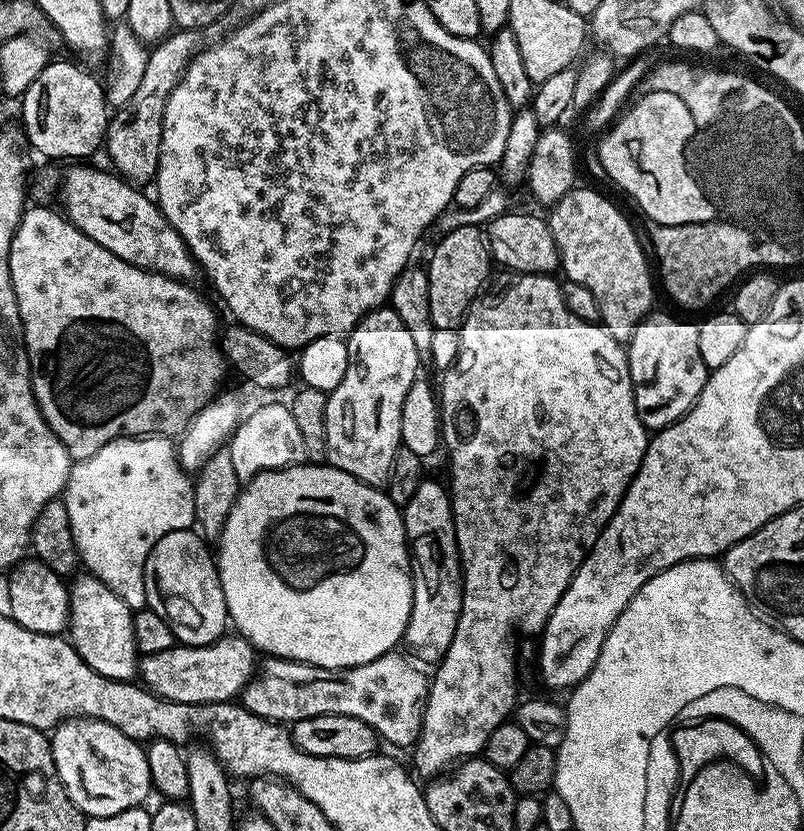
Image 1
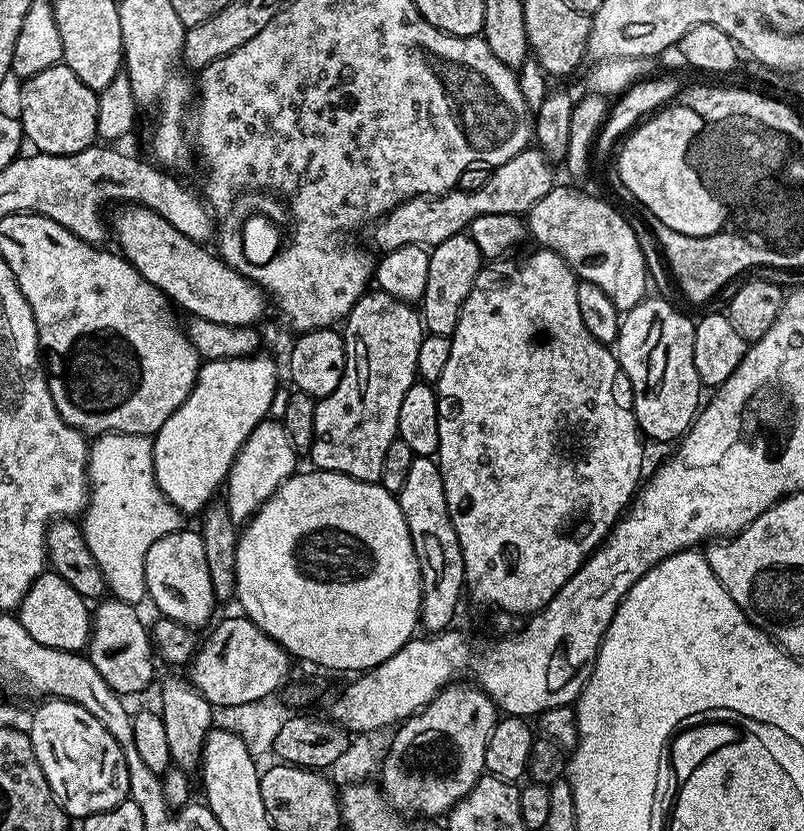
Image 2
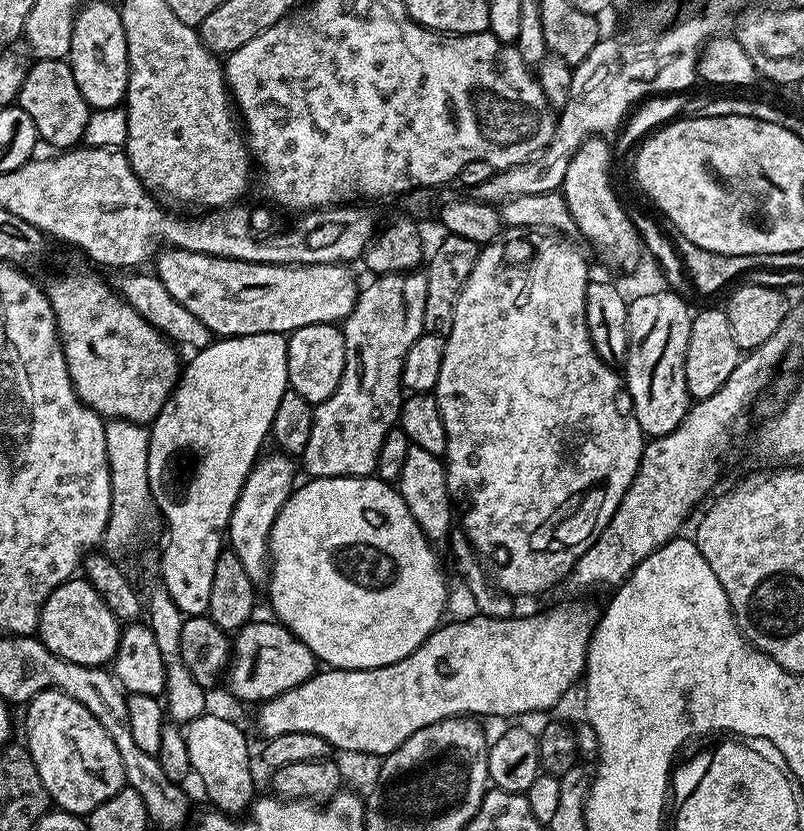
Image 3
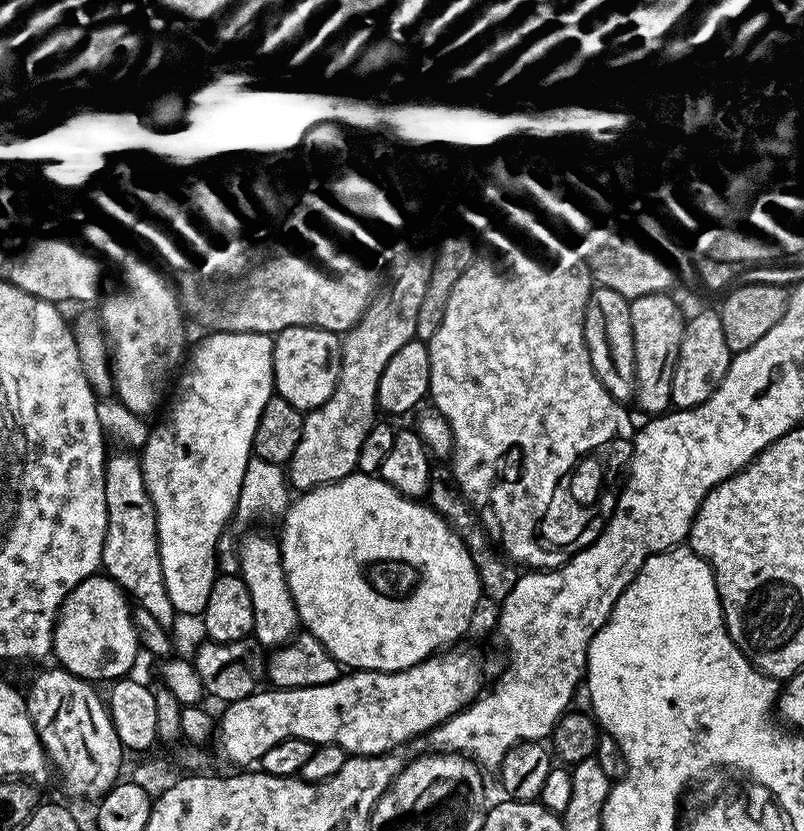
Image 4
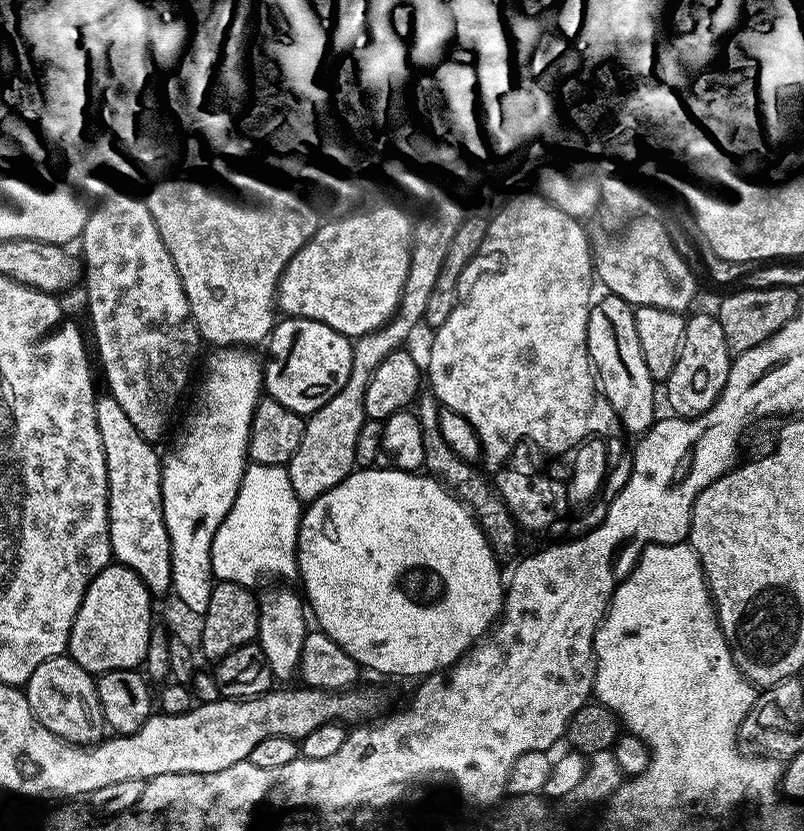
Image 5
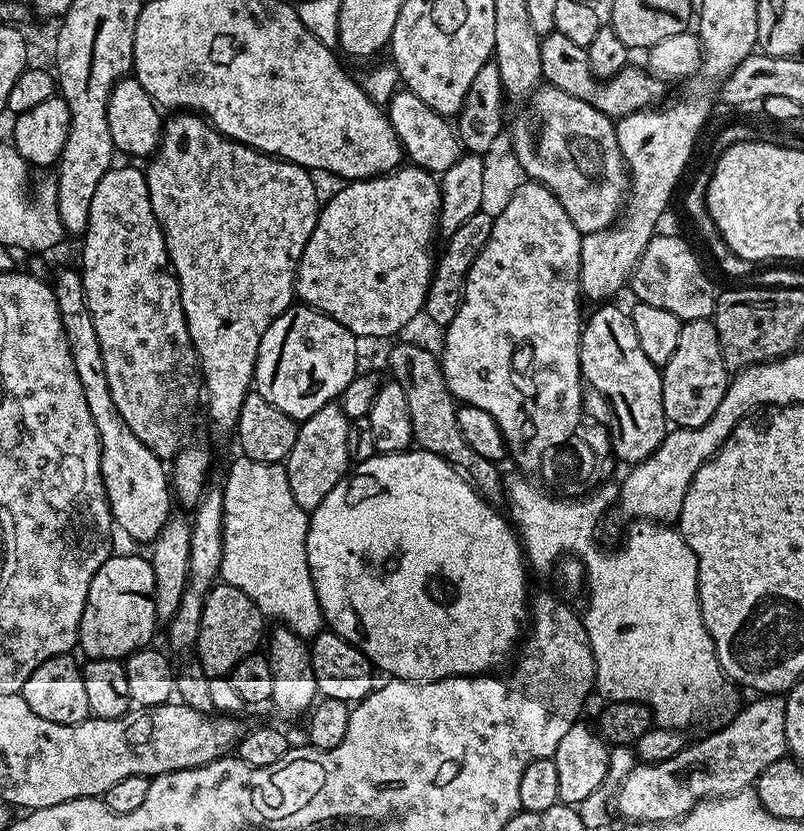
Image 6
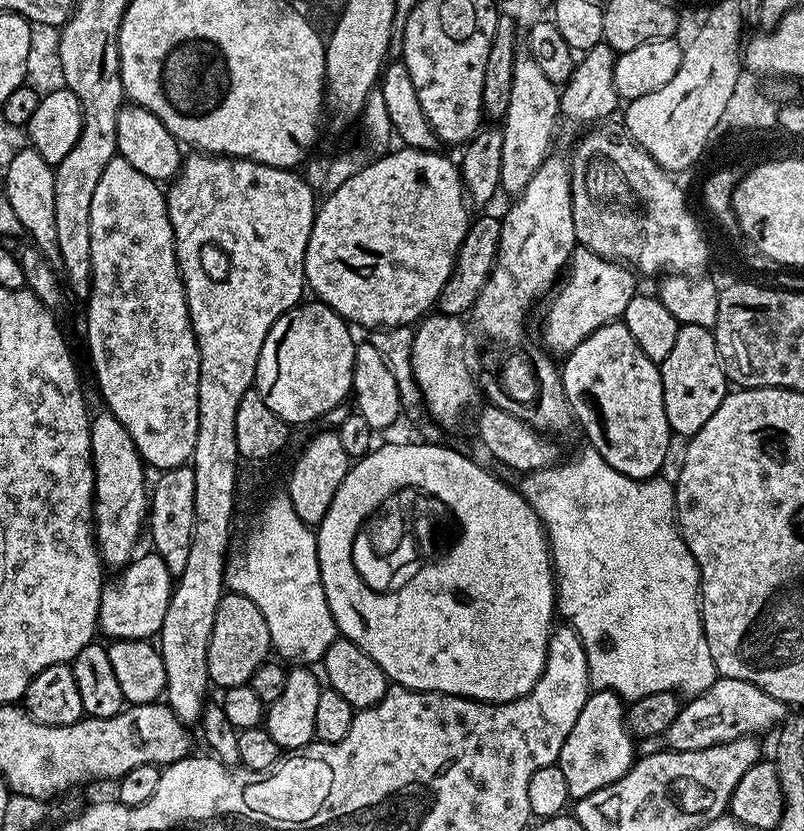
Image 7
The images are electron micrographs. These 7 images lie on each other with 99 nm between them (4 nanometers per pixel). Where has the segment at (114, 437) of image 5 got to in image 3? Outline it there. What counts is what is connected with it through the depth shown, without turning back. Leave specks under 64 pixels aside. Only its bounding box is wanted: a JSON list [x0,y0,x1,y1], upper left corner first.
[146,583,208,726]

